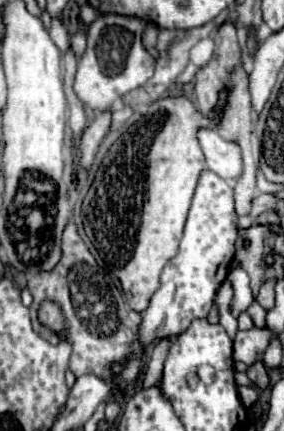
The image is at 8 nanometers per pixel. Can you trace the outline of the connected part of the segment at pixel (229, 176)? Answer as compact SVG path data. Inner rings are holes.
M201 129L197 133L201 149L205 153L207 169L217 173L221 179L233 183L243 173L243 157L237 141L225 141L213 129Z

